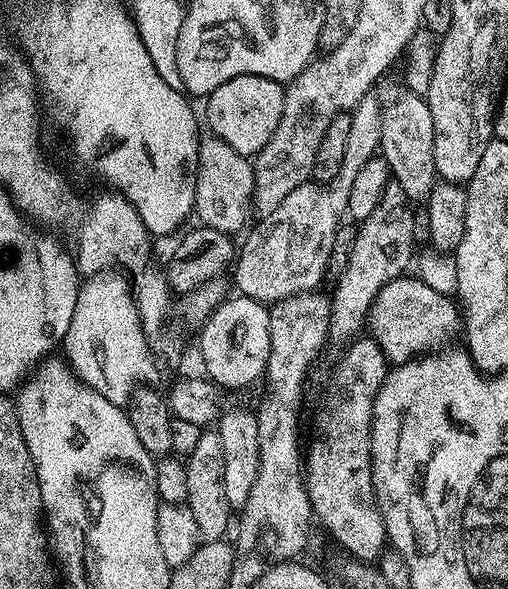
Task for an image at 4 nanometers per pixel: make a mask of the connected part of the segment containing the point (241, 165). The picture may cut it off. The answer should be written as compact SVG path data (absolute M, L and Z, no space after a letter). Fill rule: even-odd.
M203 136L198 146L198 174L194 200L194 213L199 217L199 222L216 231L224 231L231 235L238 235L238 232L241 234L247 228L246 220L252 217L253 200L254 170L251 158L232 151L232 147L228 147L216 136Z

